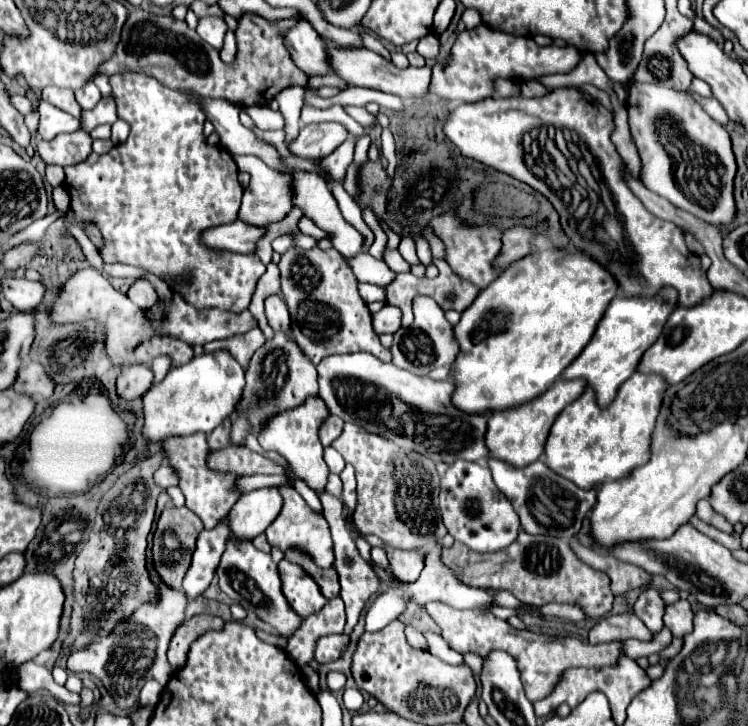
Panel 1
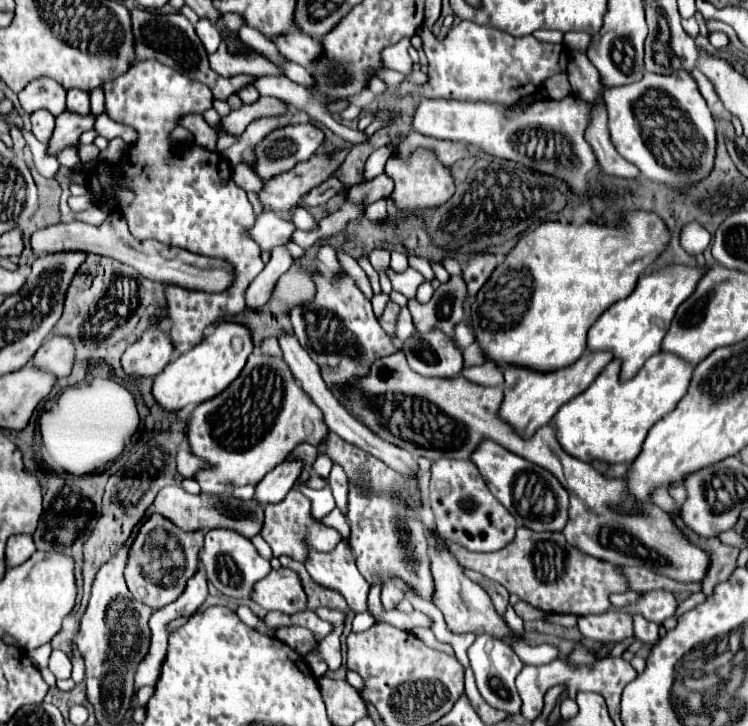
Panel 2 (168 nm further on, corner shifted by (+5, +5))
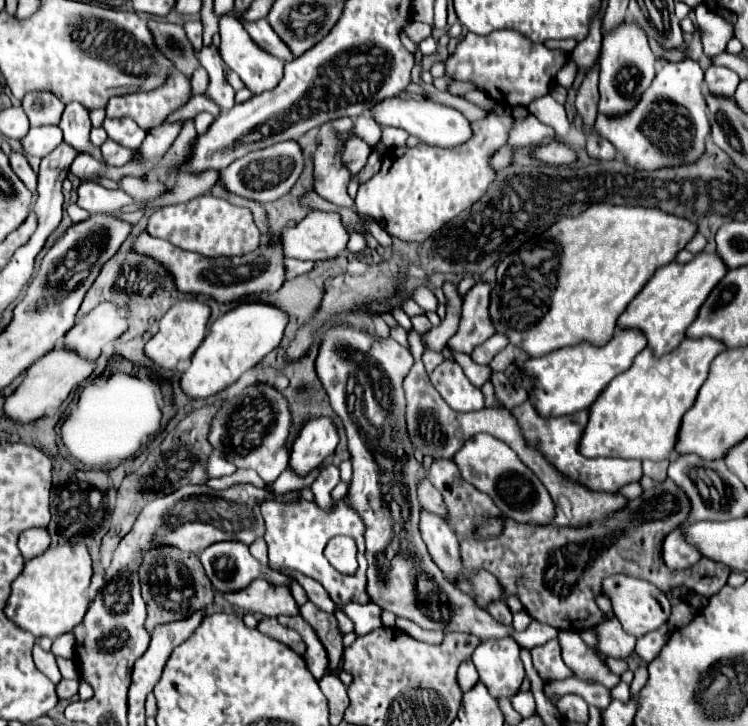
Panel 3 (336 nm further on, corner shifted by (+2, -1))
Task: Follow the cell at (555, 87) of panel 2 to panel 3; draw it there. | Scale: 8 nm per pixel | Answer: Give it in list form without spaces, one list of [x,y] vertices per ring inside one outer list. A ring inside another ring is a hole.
[[[568,60],[562,68],[560,68],[560,72],[556,74],[556,82],[560,84],[560,86],[564,86],[564,88],[570,88],[572,86],[572,82],[574,82],[574,78],[576,78],[576,64],[572,64],[574,60]]]

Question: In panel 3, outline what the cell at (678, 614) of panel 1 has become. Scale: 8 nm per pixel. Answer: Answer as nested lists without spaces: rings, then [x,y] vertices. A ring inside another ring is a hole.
[[[614,574],[608,576],[602,582],[602,594],[612,602],[612,612],[616,616],[616,620],[622,624],[624,632],[632,634],[634,638],[640,638],[656,628],[660,628],[670,614],[670,602],[666,598],[664,592],[660,592],[654,584],[634,578],[634,576],[626,576],[626,574]]]

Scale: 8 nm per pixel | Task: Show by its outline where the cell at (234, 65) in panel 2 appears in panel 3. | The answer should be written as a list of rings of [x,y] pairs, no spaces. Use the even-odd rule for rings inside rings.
[[[198,68],[194,70],[194,76],[190,76],[190,86],[192,86],[192,96],[196,94],[202,94],[206,90],[206,82],[208,82],[208,76],[206,76],[206,70],[204,68]]]

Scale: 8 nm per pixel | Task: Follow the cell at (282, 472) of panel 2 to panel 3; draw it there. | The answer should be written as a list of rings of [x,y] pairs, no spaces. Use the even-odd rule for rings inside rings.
[[[328,416],[310,418],[300,436],[292,444],[290,454],[290,468],[296,470],[300,476],[306,476],[310,470],[320,466],[328,456],[334,454],[340,438],[336,432],[336,424]]]

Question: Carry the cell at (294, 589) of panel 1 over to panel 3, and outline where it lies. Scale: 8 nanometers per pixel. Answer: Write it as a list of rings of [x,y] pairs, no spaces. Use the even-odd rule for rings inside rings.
[[[262,578],[252,580],[246,588],[238,592],[224,594],[224,598],[238,608],[244,608],[262,616],[280,616],[280,614],[292,616],[300,612],[288,588],[268,584]]]

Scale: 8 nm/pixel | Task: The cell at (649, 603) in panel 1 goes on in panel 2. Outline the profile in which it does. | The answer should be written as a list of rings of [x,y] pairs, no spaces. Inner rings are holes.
[[[641,614],[633,616],[635,620],[635,636],[643,642],[657,642],[659,640],[659,626],[655,622],[645,620]]]

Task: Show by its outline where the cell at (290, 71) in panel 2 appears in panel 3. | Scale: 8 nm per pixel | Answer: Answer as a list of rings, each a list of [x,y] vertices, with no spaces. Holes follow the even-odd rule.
[[[222,16],[220,18],[220,38],[222,38],[222,44],[220,44],[222,60],[240,76],[244,86],[254,96],[278,86],[278,82],[282,80],[282,72],[284,72],[284,62],[274,58],[274,56],[270,56],[268,52],[262,52],[262,48],[258,48],[250,40],[250,36],[244,32],[244,28],[242,28],[238,18],[234,18],[234,16]]]

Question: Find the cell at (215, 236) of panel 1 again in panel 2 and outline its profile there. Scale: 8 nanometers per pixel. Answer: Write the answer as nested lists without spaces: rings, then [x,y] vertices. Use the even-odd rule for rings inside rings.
[[[263,212],[257,216],[255,224],[251,228],[247,228],[247,236],[251,240],[255,240],[259,244],[261,250],[271,250],[275,246],[283,246],[285,242],[289,242],[291,232],[295,230],[295,226],[287,220],[283,220],[277,214],[271,212]]]

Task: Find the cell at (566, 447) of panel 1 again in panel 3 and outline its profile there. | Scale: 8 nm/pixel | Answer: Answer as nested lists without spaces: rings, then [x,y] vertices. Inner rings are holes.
[[[702,336],[694,340],[684,338],[674,352],[660,358],[656,358],[650,348],[644,348],[636,356],[632,368],[618,374],[598,396],[594,406],[590,406],[590,420],[580,440],[580,452],[588,458],[616,456],[616,458],[636,458],[636,460],[666,460],[674,456],[674,444],[678,442],[682,416],[692,408],[700,386],[708,378],[710,362],[722,350],[726,350],[726,346],[710,336]]]

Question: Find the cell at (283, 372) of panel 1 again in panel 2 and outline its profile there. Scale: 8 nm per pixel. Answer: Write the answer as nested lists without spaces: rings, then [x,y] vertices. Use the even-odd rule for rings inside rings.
[[[257,350],[247,358],[241,374],[231,382],[227,390],[223,390],[223,394],[219,394],[219,398],[199,404],[187,418],[189,452],[207,462],[207,468],[195,472],[195,480],[201,484],[201,492],[211,496],[225,496],[227,484],[239,488],[263,480],[263,476],[281,464],[285,454],[291,452],[297,444],[307,442],[319,446],[327,432],[329,430],[323,422],[323,414],[319,414],[319,406],[315,406],[315,402],[303,394],[303,388],[299,382],[295,382],[287,362],[279,356],[265,356]]]

